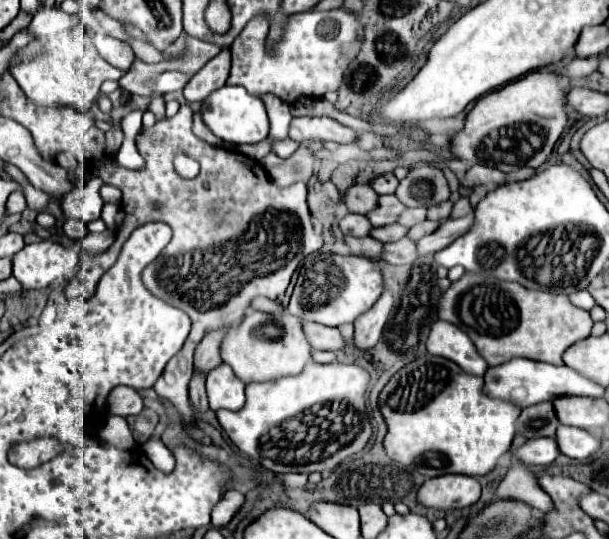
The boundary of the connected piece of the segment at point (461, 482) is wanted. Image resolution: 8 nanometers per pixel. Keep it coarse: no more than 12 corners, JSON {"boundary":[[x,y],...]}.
{"boundary":[[472,476],[426,480],[418,504],[434,510],[468,508],[480,498]]}

